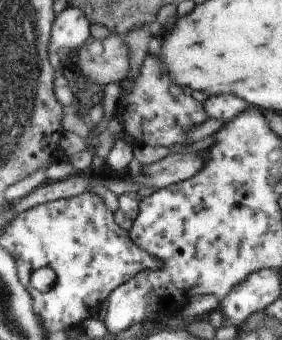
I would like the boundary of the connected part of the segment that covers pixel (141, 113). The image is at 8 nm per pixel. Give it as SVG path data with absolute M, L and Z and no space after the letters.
M150 51L144 60L144 64L140 70L138 80L135 85L128 91L122 88L120 100L117 104L118 111L122 112L125 120L125 132L132 138L132 146L136 148L138 144L141 146L148 145L153 147L170 148L172 144L186 142L186 132L189 128L196 124L202 124L208 120L209 116L205 109L205 104L202 101L196 101L192 98L192 89L190 87L180 88L179 84L170 80L171 76L167 73L167 67L157 58L153 51Z

